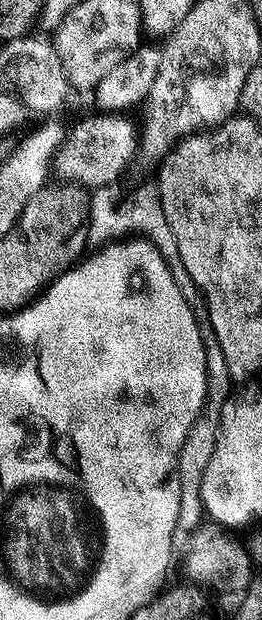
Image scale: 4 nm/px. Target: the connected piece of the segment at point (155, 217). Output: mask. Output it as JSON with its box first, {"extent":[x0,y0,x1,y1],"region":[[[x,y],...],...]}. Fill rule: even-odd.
{"extent":[89,184,191,291],"region":[[[157,184],[138,185],[123,201],[118,197],[112,198],[110,210],[107,213],[105,199],[95,196],[90,202],[89,236],[94,239],[99,237],[99,242],[102,243],[109,242],[111,237],[106,229],[131,229],[134,232],[131,234],[141,235],[145,240],[152,242],[160,251],[160,255],[165,257],[166,262],[170,265],[172,279],[176,279],[176,283],[183,291],[191,288],[188,271],[184,271],[178,258],[176,239],[172,239],[172,227],[168,227],[168,219],[164,219],[164,207],[160,203]]]}

